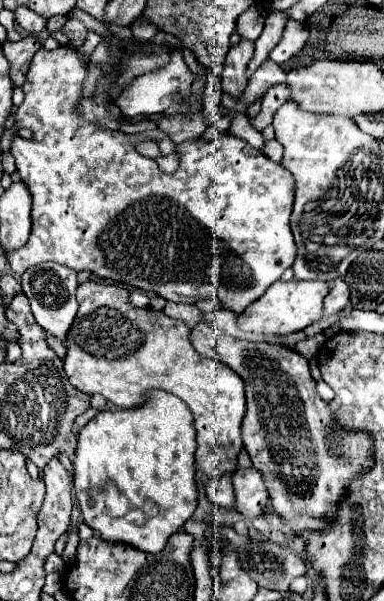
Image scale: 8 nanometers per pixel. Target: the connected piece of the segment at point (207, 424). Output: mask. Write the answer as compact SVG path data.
M84 282L78 286L78 316L68 332L66 348L68 354L64 358L64 372L72 386L86 394L102 394L108 402L116 408L136 408L144 402L144 394L150 390L166 390L174 396L180 396L182 402L188 404L190 412L194 414L194 428L196 428L196 466L210 480L222 478L226 472L234 472L236 458L242 450L240 438L240 424L246 412L246 398L244 398L244 382L242 378L226 364L214 358L200 356L190 344L190 328L180 322L168 318L164 312L156 312L150 308L130 308L130 292L126 288L102 282Z

